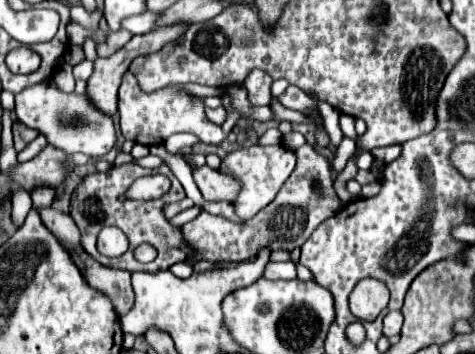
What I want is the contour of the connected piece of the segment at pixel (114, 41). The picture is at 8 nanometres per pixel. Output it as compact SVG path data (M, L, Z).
M104 17L99 21L99 28L101 28L107 35L107 39L104 43L97 45L96 51L100 57L109 57L124 46L132 34L127 30L121 30L118 32L112 32L107 25Z

